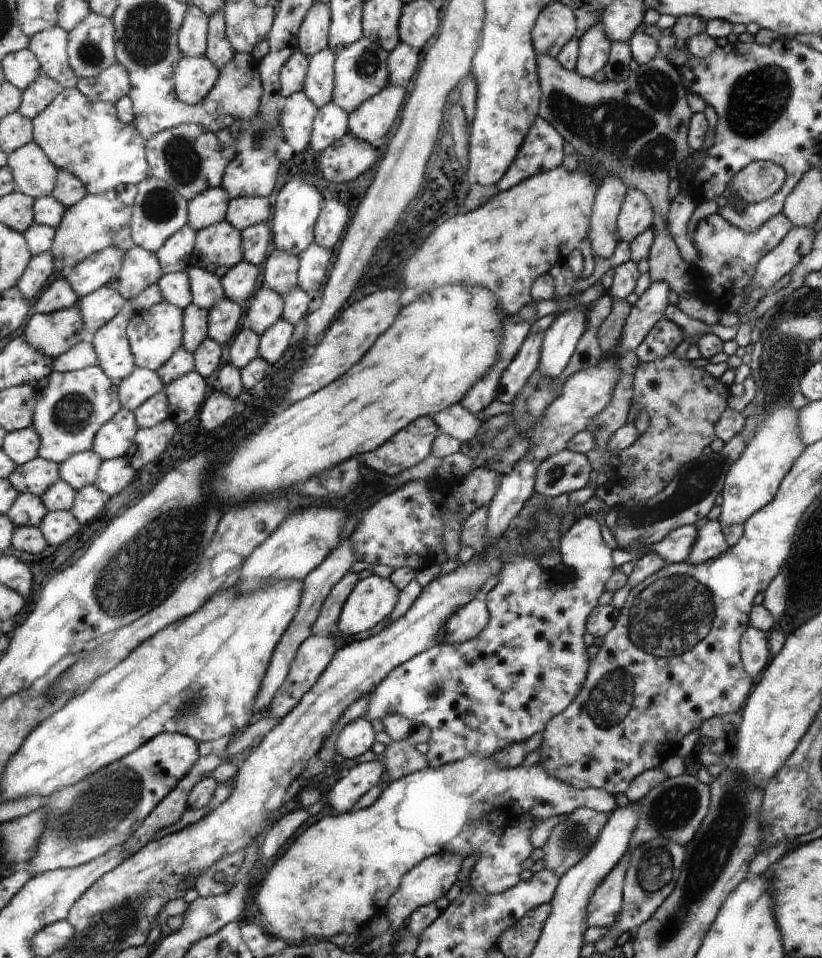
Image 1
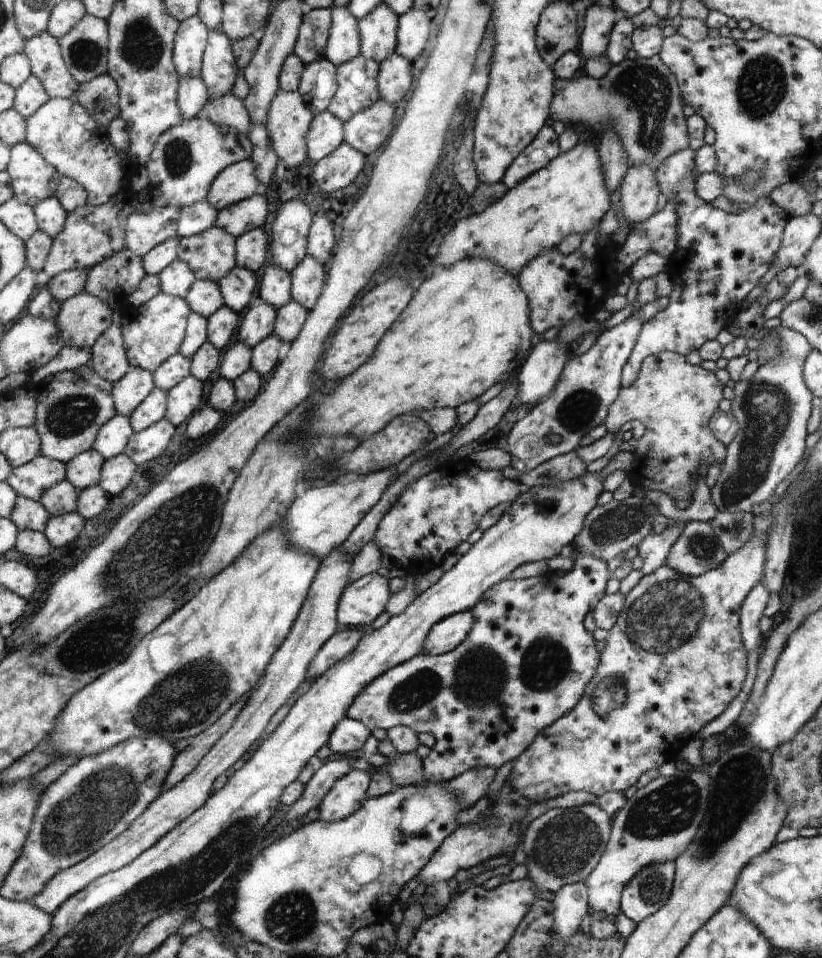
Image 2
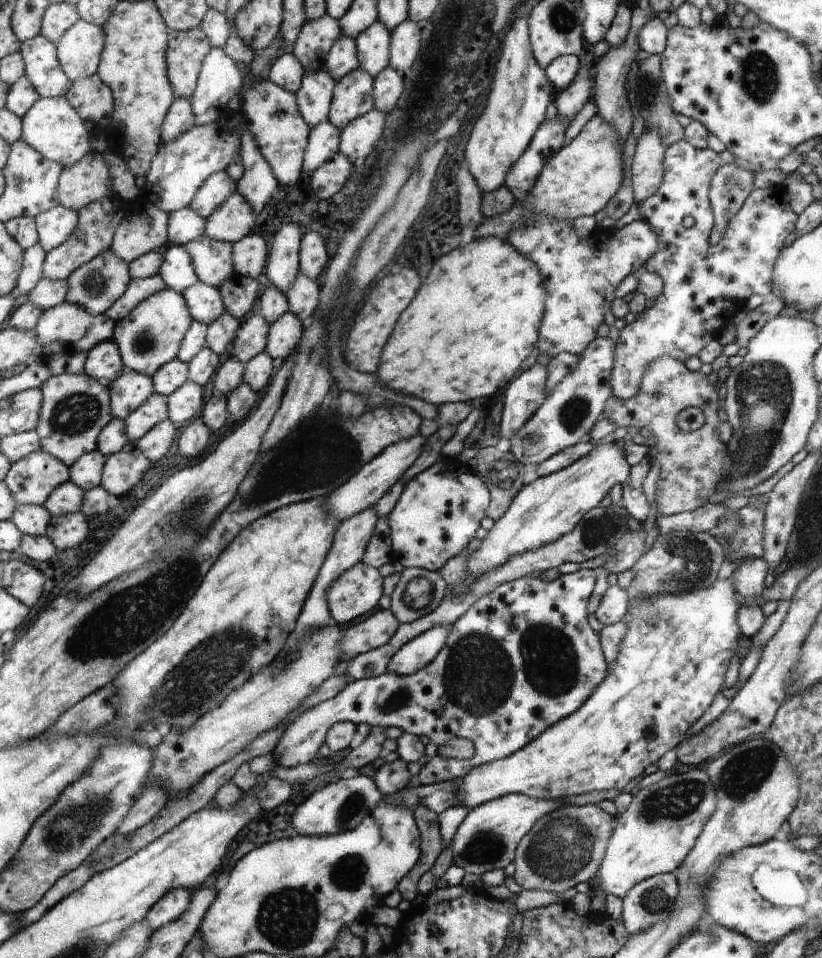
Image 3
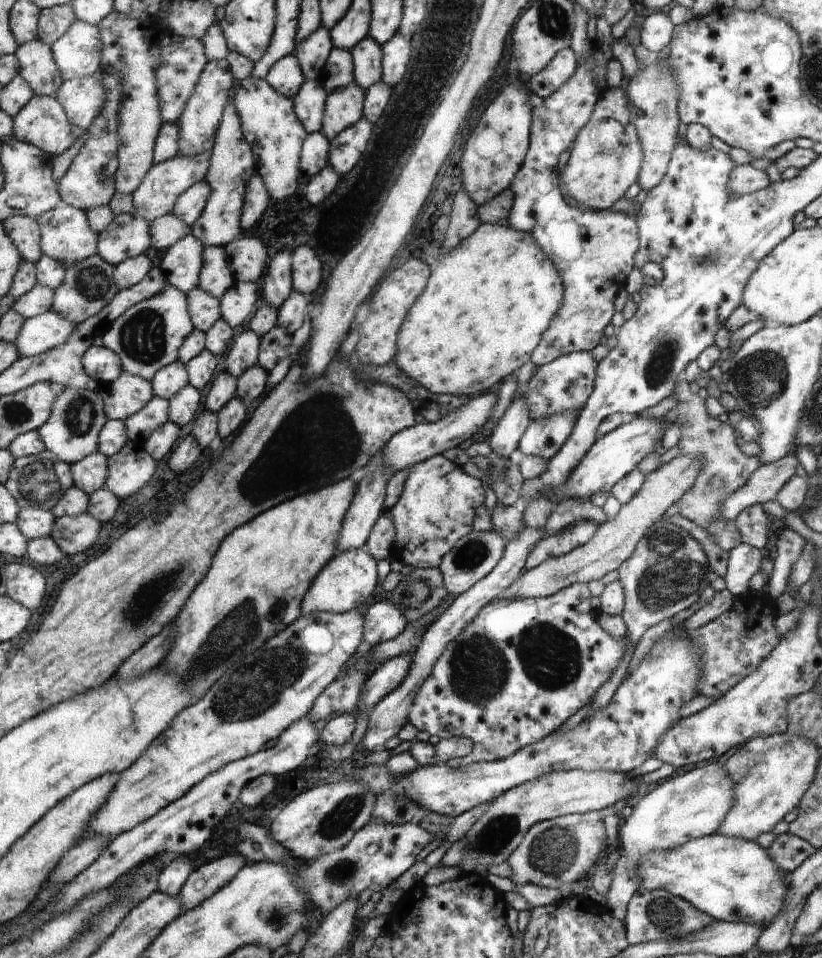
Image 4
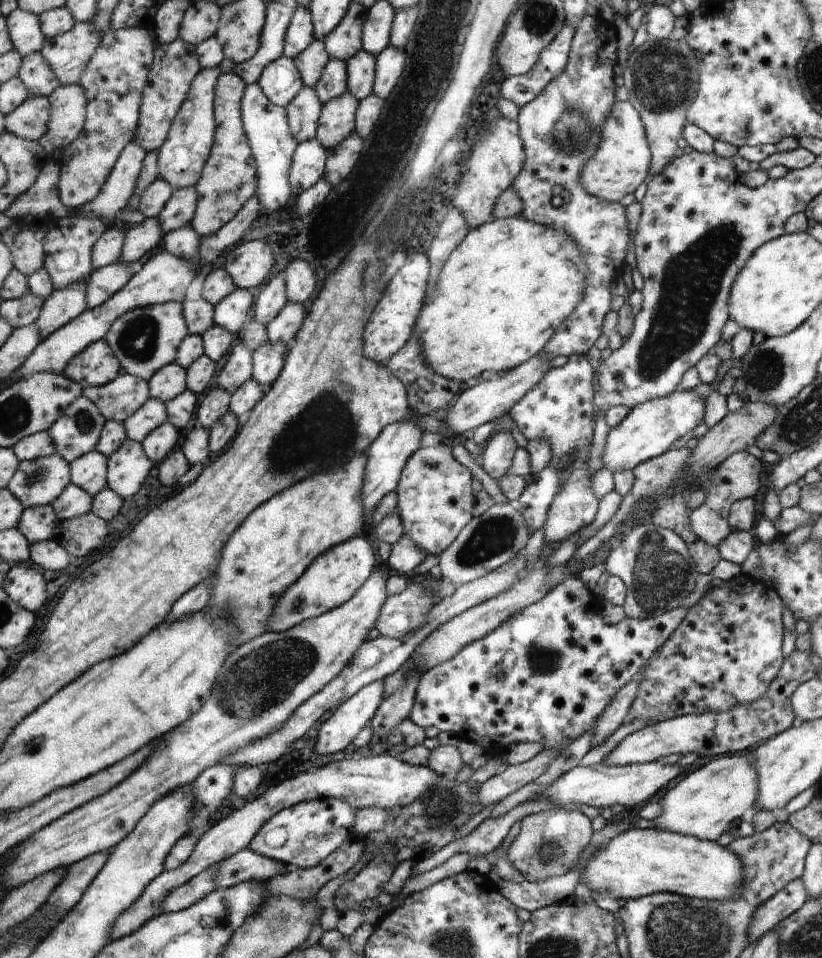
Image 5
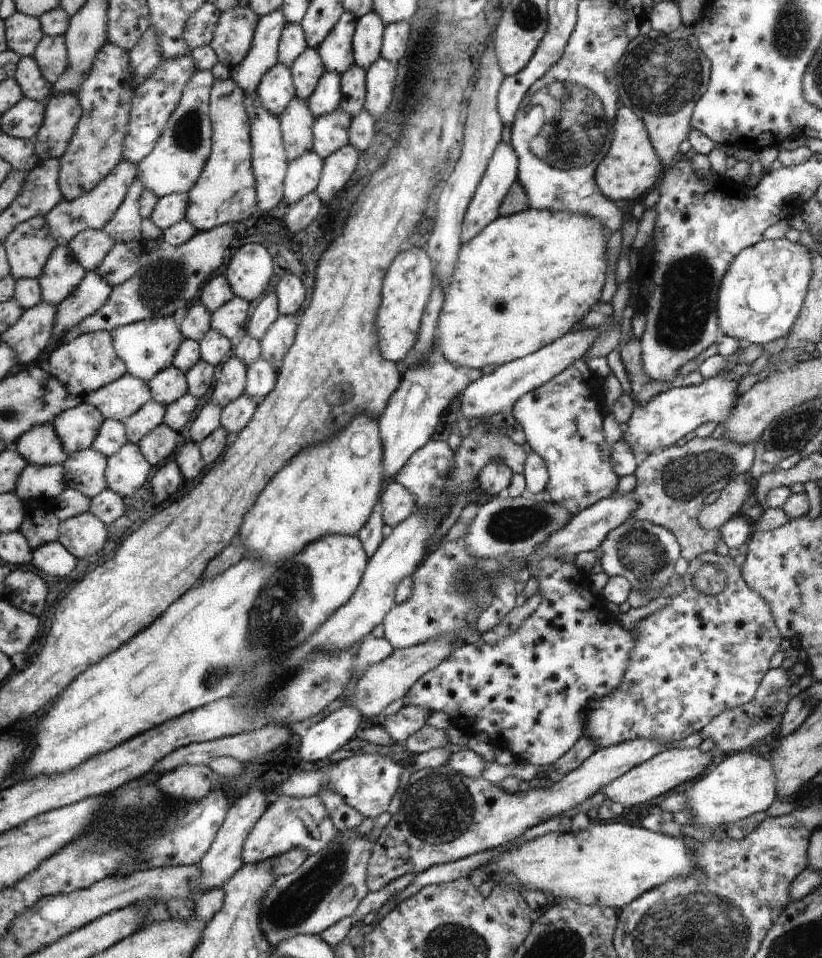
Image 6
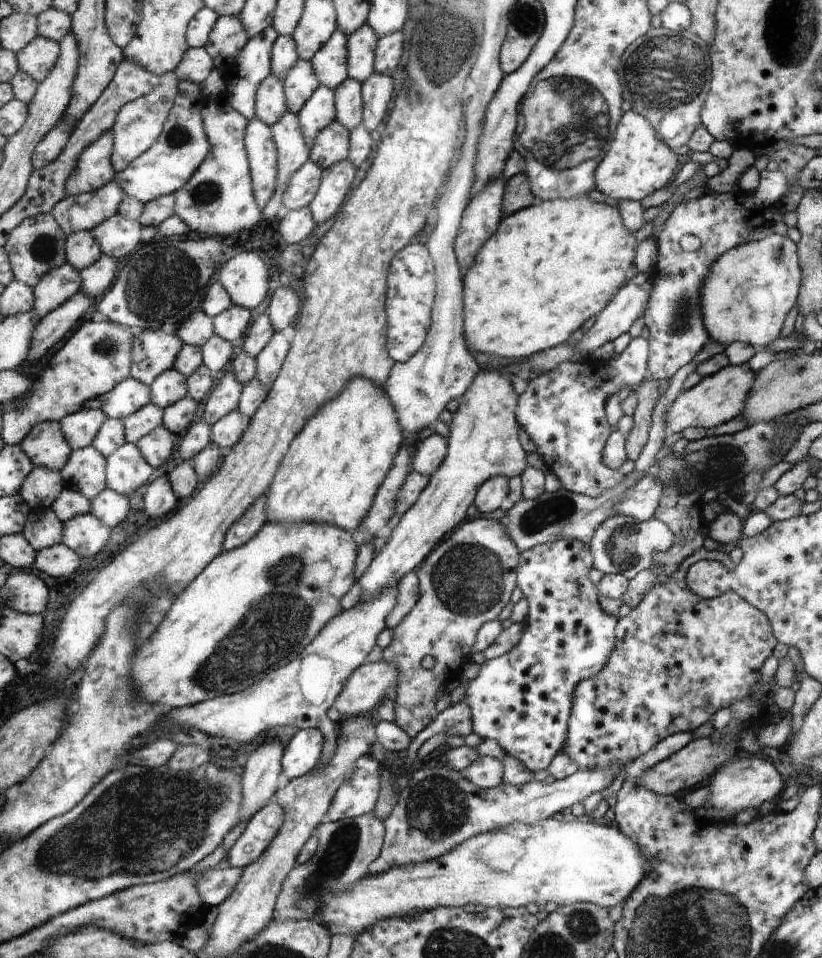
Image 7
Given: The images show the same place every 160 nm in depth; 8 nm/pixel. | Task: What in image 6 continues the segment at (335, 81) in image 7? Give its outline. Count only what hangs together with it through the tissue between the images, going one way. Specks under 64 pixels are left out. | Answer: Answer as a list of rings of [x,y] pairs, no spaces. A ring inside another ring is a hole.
[[[345,10],[326,40],[317,48],[326,72],[341,76],[356,62],[353,58],[353,36],[356,32],[357,20],[351,12]]]

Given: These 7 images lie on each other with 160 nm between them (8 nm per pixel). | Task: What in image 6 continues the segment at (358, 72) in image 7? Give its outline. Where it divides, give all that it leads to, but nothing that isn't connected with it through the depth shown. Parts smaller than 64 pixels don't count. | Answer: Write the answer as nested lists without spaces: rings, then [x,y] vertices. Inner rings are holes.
[[[373,10],[357,20],[353,36],[353,58],[365,71],[381,58],[385,25]]]

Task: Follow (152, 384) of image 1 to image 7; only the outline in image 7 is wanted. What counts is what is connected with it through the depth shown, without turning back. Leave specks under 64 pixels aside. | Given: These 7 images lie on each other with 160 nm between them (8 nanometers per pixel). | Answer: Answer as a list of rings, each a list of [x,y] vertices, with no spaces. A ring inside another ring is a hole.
[[[132,375],[125,378],[116,389],[101,397],[102,408],[113,419],[121,421],[134,414],[139,408],[152,402],[152,391],[143,382],[138,382]]]

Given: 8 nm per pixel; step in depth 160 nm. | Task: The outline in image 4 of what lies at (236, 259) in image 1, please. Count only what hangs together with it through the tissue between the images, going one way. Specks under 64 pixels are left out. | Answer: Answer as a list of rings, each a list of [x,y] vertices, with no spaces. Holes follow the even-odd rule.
[[[205,245],[204,268],[201,270],[198,287],[220,299],[235,283],[236,277],[225,258],[223,248]]]

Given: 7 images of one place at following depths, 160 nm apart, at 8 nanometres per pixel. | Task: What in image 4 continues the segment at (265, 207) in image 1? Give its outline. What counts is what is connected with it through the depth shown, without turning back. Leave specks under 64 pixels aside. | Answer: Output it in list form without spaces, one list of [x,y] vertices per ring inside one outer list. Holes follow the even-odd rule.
[[[230,102],[224,110],[220,128],[217,130],[216,144],[212,147],[209,156],[205,181],[210,185],[210,196],[202,214],[190,230],[205,245],[223,247],[240,234],[241,214],[245,206],[245,183],[256,174],[255,156],[244,137],[240,114],[238,114],[237,107]]]

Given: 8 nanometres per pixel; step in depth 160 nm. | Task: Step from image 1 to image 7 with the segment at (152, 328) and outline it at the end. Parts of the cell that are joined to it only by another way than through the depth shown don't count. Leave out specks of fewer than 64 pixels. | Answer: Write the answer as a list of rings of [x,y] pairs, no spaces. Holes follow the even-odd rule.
[[[162,329],[142,330],[142,332],[134,332],[133,352],[132,352],[132,376],[138,379],[138,382],[145,383],[150,386],[162,373],[168,372],[173,368],[176,357],[184,344],[176,333],[168,334]]]

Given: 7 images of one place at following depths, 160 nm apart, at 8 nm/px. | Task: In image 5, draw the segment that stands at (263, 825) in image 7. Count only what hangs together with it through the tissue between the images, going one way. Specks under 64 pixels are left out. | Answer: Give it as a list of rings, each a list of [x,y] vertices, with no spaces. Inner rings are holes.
[[[319,798],[286,807],[265,822],[257,836],[250,841],[248,849],[298,869],[315,867],[352,836],[357,810],[345,800],[335,798]]]

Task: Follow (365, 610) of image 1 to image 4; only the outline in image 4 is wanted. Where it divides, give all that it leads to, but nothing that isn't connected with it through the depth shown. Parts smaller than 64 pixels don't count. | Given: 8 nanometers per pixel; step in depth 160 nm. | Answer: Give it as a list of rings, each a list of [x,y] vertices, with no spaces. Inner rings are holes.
[[[364,548],[348,549],[337,552],[336,556],[321,570],[301,600],[301,614],[309,615],[315,612],[348,613],[362,606],[374,592],[378,583],[376,576],[376,562],[374,557]]]

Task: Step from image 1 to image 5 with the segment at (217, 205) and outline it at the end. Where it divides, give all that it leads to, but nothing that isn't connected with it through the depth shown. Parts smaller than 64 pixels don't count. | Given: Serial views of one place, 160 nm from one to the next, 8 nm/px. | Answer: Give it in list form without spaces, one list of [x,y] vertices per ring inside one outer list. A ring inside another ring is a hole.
[[[158,218],[148,219],[141,224],[128,225],[125,230],[125,242],[118,263],[138,266],[140,258],[164,236],[159,228]]]

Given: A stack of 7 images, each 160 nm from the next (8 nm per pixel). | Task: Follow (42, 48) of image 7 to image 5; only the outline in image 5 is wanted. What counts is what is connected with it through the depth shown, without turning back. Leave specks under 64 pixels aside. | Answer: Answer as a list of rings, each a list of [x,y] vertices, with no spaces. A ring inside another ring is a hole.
[[[91,22],[77,23],[61,37],[48,39],[42,53],[62,85],[80,85],[103,38]]]

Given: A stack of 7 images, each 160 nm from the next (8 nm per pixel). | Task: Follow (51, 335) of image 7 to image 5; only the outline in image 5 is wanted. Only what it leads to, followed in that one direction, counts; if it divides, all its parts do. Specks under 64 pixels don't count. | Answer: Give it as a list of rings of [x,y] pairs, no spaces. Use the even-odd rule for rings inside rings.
[[[114,263],[101,269],[95,269],[89,280],[90,308],[88,309],[97,309],[116,296],[136,271],[136,266],[125,263]]]

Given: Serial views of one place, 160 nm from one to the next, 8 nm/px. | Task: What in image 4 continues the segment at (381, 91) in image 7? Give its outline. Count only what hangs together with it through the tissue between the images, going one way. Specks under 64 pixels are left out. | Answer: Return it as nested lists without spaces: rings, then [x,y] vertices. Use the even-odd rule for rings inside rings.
[[[394,36],[382,49],[382,78],[381,81],[390,88],[400,83],[406,74],[408,60],[412,56],[410,40]]]

